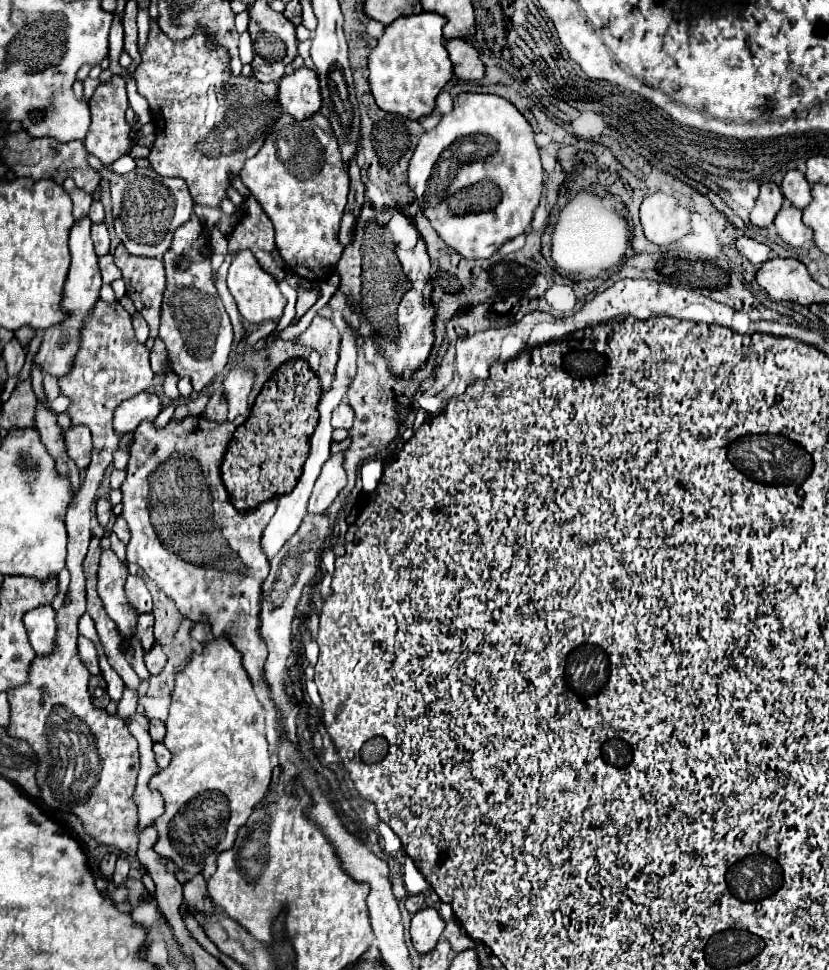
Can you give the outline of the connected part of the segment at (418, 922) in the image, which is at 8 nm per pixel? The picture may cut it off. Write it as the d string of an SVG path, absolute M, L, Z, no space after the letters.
M434 907L420 909L412 917L412 925L410 925L410 935L412 935L414 949L418 953L432 951L442 931L444 931L444 919L440 917L438 909L434 909Z

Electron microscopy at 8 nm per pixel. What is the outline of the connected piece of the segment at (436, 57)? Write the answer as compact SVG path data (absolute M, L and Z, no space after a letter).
M418 13L400 17L384 29L384 35L378 39L368 59L370 91L382 111L408 119L420 119L432 113L436 95L454 77L454 67L444 47L442 27L444 17L438 13Z

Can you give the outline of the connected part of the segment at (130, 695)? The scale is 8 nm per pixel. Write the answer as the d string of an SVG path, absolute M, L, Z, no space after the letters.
M125 687L122 699L120 699L120 703L118 703L118 711L116 711L116 713L118 713L122 719L134 715L134 711L136 711L138 705L138 700L138 691Z

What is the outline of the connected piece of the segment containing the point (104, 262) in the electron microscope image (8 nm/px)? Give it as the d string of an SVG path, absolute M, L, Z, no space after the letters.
M104 255L98 259L98 265L100 265L100 273L102 273L102 281L104 283L112 283L114 279L120 277L120 269L114 265L114 255Z

